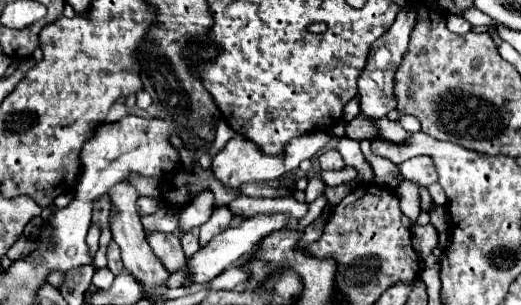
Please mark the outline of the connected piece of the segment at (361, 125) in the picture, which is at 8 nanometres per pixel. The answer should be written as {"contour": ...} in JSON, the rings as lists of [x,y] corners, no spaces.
{"contour":[[[358,113],[356,119],[352,119],[346,125],[346,137],[356,139],[356,141],[362,141],[362,139],[374,141],[374,139],[380,139],[380,129],[376,127],[372,117],[366,117],[364,113]]]}

